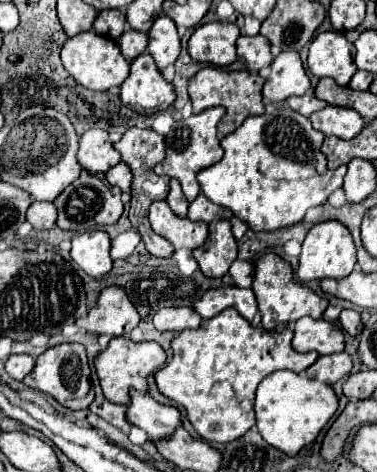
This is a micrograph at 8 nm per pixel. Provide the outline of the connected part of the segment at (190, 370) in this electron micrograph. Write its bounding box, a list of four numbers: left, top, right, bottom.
[155,309,317,443]

